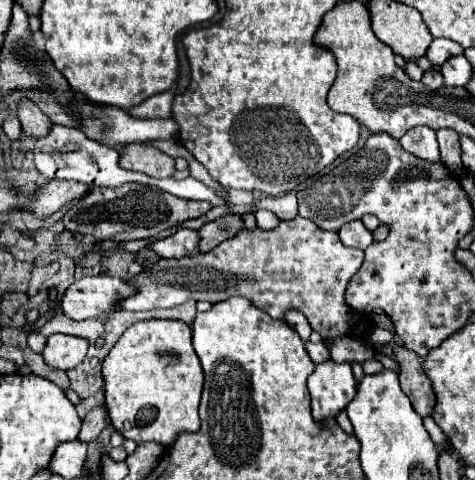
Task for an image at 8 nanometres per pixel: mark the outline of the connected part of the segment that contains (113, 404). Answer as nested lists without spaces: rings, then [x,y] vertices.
[[[141,320],[133,324],[111,348],[103,362],[105,376],[105,406],[109,408],[111,422],[125,438],[141,442],[157,442],[161,446],[173,444],[179,432],[197,432],[199,414],[197,406],[203,388],[203,368],[191,344],[191,328],[177,320]]]

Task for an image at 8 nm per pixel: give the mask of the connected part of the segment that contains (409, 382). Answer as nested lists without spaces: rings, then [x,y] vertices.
[[[395,346],[393,354],[399,364],[401,390],[411,398],[411,404],[419,416],[429,416],[435,406],[435,394],[421,368],[421,358],[405,346]]]

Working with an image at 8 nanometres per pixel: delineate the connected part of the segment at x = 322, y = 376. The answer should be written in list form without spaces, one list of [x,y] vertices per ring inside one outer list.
[[[325,360],[325,364],[315,364],[313,374],[307,378],[307,388],[311,394],[313,418],[323,420],[347,408],[357,392],[357,382],[349,362]]]

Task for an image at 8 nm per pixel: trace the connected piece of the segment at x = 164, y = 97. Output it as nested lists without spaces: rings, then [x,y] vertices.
[[[167,90],[129,108],[129,114],[135,118],[171,118],[171,104],[173,104],[173,92]]]

